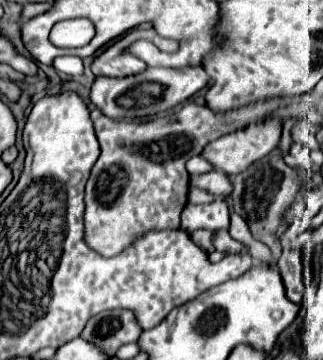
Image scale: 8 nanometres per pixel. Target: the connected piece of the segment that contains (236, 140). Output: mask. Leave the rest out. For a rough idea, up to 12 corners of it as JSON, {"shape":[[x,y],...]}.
{"shape":[[282,120],[218,138],[204,148],[218,170],[238,174],[274,150]]}

